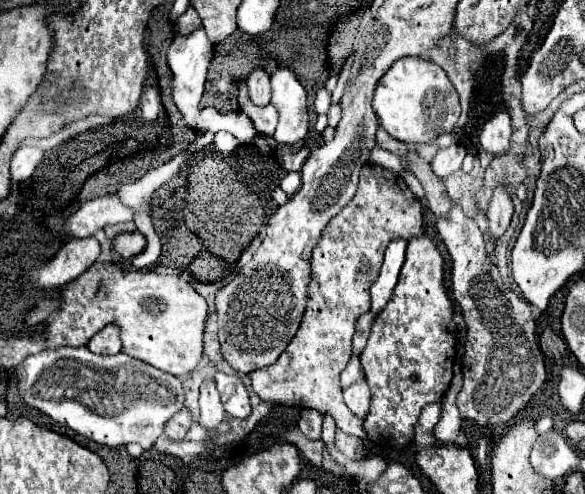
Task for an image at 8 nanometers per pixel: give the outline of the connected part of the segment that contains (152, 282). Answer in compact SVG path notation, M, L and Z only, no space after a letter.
M96 263L78 279L66 285L60 301L44 299L36 307L24 313L24 323L28 327L44 323L46 325L46 349L58 347L80 347L106 325L116 323L120 327L122 351L134 359L150 363L152 367L166 371L176 377L184 377L194 371L200 363L204 351L204 323L206 323L206 301L192 289L192 279L188 275L160 275L154 271L130 271L120 267L120 263Z

